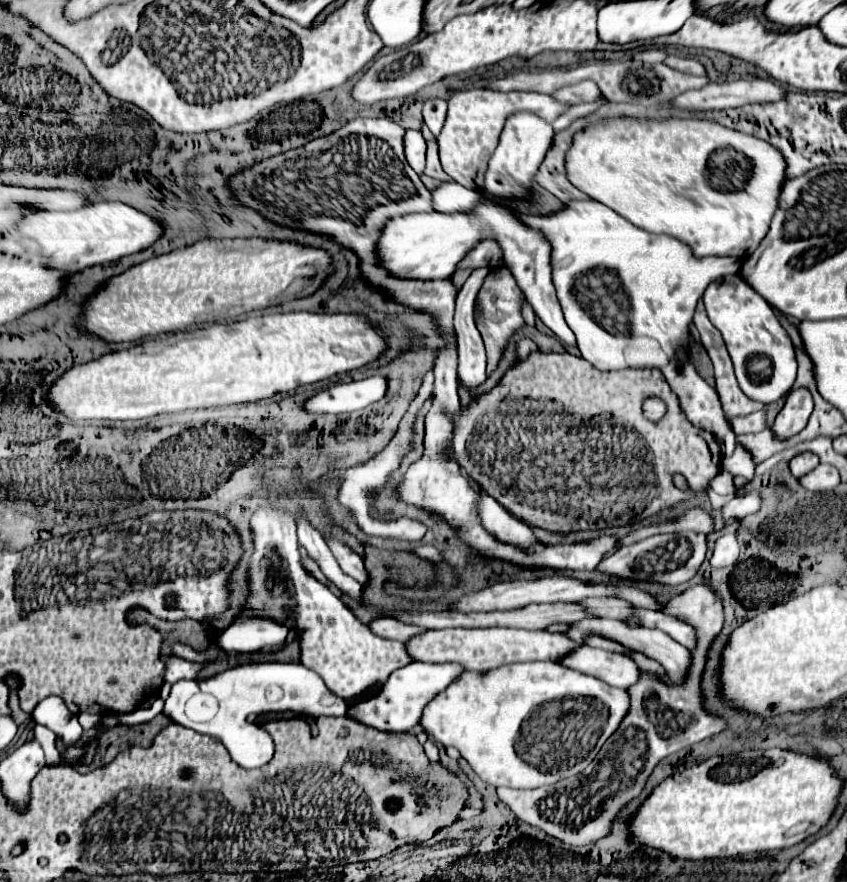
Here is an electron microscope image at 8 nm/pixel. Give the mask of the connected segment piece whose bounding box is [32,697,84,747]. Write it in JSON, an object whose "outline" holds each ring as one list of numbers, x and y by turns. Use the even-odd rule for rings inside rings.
{"outline":[[60,697,42,699,32,711,32,717,38,725,44,725,50,731,54,731,56,737,60,737,66,747,76,745,84,733,82,725,78,723,78,717,68,711]]}

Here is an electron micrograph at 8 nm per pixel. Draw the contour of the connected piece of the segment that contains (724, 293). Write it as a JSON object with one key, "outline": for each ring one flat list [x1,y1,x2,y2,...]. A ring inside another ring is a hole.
{"outline":[[726,275,720,281,712,281,702,295,708,319,722,333,728,353,734,363,734,373,740,389,752,401,764,405,784,397,796,379,794,345,784,327,774,317,772,307,752,293,738,275]]}

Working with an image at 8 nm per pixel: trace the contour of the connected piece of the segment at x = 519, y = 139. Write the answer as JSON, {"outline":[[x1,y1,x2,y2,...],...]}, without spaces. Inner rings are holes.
{"outline":[[516,111,508,115,506,125,500,135,500,143,490,159,484,183,486,191,492,197,502,197,502,199,512,199,512,197,528,197,532,189,532,177,538,171,538,165,542,163,542,157,546,155,546,149,550,147,552,141,552,125,538,117,536,113,530,111]]}

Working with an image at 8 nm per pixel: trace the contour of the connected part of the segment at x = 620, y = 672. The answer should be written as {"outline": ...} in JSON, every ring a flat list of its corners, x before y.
{"outline":[[582,645,566,653,566,657,560,659,560,665,566,665,574,671,582,671,586,675,594,675,606,681,608,685,620,689,634,685,634,681,638,679,638,665,630,657,596,649,590,645]]}

